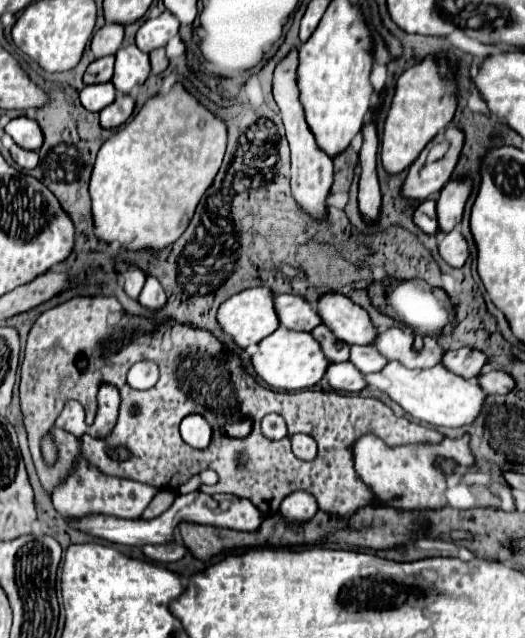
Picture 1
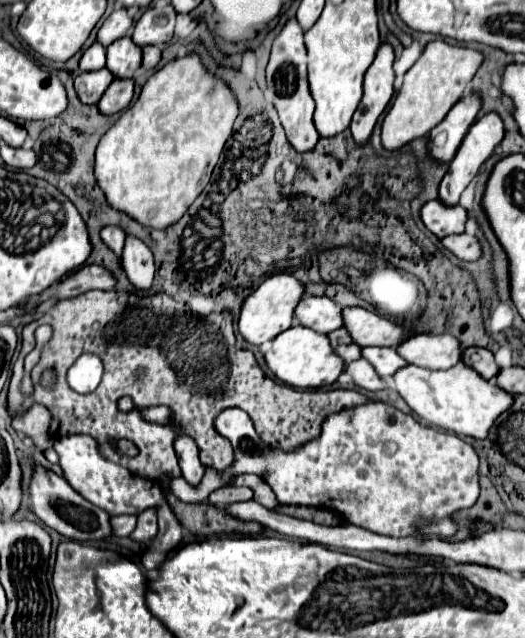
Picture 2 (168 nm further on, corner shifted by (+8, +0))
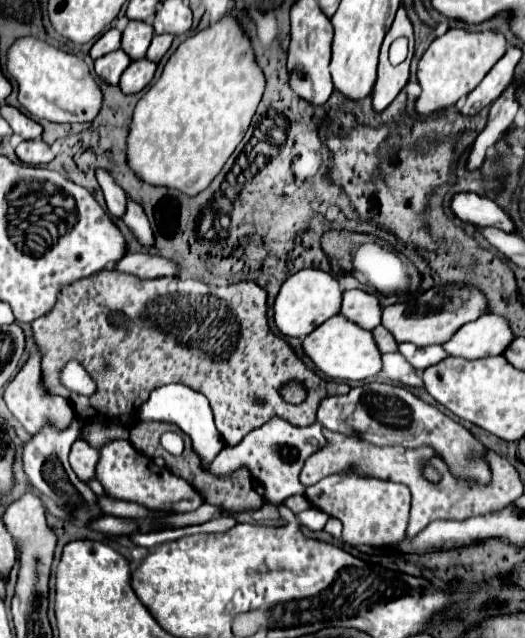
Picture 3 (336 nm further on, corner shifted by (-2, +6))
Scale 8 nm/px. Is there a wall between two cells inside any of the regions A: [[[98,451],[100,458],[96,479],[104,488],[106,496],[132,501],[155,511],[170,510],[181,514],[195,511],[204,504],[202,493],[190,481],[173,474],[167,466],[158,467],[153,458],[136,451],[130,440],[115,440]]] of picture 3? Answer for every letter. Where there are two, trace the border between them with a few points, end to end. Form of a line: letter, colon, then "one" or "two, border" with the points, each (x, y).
A: one

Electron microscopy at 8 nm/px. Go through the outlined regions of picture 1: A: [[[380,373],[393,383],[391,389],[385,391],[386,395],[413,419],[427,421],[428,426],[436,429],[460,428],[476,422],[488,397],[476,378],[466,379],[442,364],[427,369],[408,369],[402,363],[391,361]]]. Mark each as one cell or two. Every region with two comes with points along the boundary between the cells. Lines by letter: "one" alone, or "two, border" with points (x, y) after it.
A: one

